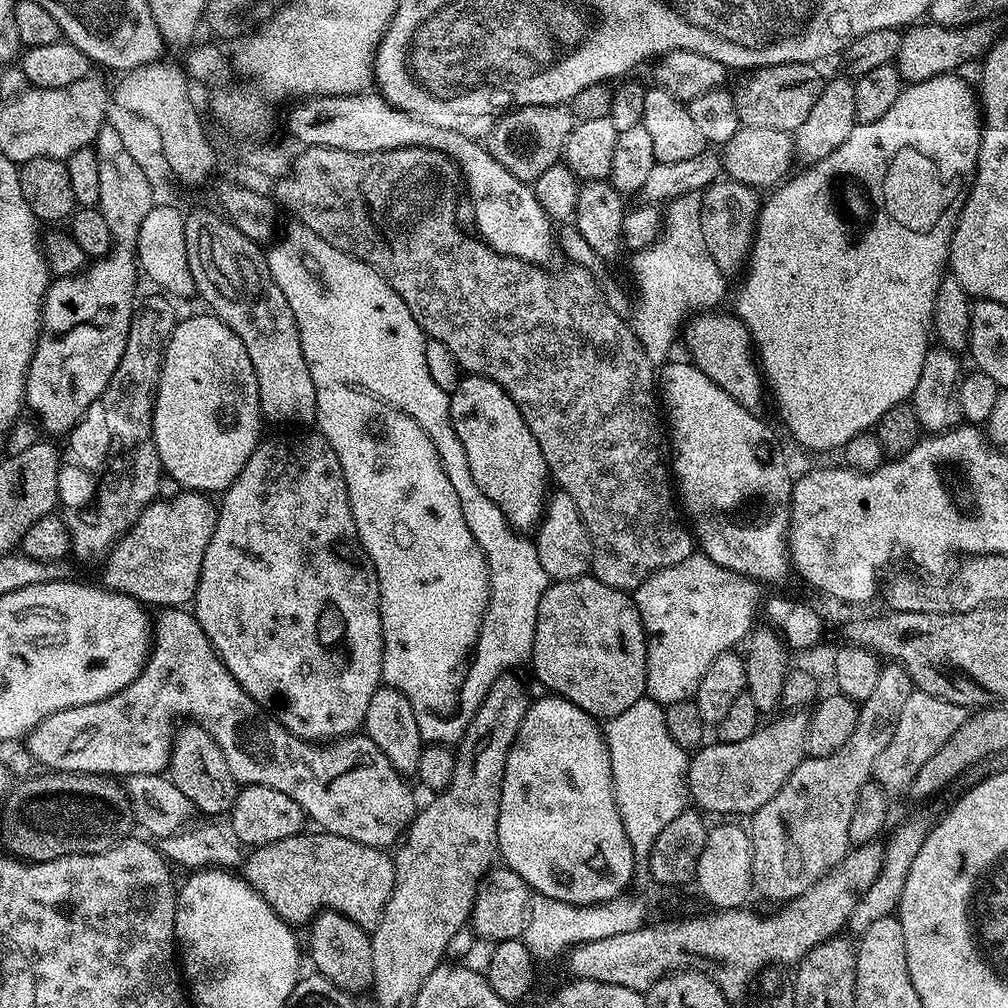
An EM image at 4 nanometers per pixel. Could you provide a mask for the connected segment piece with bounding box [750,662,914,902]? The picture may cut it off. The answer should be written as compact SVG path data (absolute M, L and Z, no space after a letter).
M885 663L870 698L859 705L856 729L846 738L846 746L829 756L805 758L794 774L786 778L782 790L752 813L752 883L757 893L779 902L796 900L846 858L850 850L850 818L854 802L858 802L858 790L873 779L878 754L894 738L902 706L906 706L906 698L910 698L912 691L914 685L902 665Z

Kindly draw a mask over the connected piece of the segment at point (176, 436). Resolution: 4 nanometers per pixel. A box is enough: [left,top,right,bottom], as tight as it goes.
[152,314,262,494]

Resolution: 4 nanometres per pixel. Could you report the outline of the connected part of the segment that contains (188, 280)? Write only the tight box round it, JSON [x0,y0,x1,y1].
[136,203,197,297]

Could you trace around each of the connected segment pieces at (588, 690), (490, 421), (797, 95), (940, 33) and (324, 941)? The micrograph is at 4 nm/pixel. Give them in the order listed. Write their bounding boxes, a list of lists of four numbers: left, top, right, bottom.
[[530,574,648,721],[450,375,550,530],[732,64,826,134],[894,22,994,84],[306,910,372,994]]

